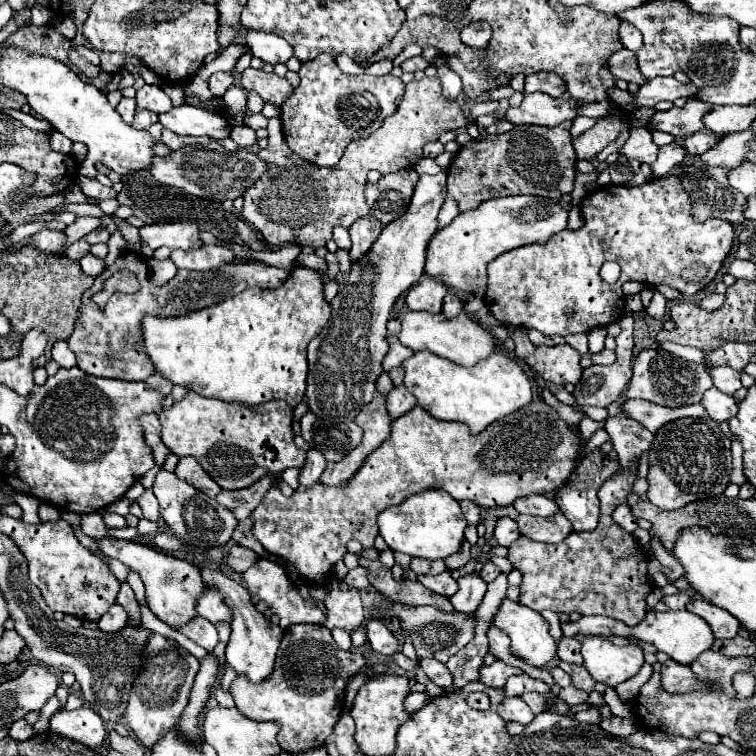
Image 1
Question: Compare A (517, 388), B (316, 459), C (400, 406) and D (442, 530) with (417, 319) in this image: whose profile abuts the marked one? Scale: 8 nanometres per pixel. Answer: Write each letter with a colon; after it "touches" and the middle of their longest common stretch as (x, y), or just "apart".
A: touches (450, 359)
B: apart
C: apart
D: apart

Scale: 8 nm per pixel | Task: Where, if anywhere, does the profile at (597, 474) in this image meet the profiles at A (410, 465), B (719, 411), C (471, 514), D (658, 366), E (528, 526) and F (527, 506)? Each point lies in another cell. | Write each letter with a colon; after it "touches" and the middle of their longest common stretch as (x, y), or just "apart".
A: touches (571, 478)
B: apart
C: apart
D: apart
E: touches (567, 519)
F: touches (555, 502)

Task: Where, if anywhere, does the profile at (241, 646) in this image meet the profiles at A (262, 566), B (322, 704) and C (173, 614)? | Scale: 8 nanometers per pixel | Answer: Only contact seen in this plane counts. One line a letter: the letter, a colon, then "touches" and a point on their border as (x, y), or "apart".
A: touches (246, 589)
B: touches (272, 668)
C: touches (201, 576)

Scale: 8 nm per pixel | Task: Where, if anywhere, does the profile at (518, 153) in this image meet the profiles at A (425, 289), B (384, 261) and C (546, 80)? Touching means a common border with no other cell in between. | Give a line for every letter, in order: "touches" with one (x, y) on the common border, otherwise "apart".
A: apart
B: touches (446, 184)
C: apart

